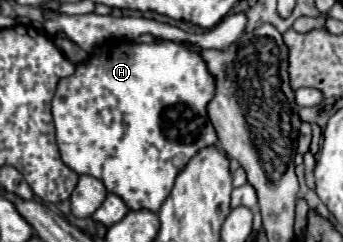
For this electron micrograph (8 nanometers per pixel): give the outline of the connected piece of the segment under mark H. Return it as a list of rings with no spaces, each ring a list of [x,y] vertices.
[[[109,41],[101,47],[97,47],[97,51],[93,51],[85,63],[77,65],[77,69],[71,77],[61,79],[57,85],[57,93],[53,97],[53,121],[55,121],[55,129],[57,129],[57,145],[61,151],[61,159],[67,167],[77,171],[79,175],[91,175],[91,177],[97,177],[99,181],[103,181],[107,191],[119,195],[127,203],[129,209],[133,209],[133,211],[147,209],[147,211],[157,213],[161,203],[171,193],[175,177],[185,169],[187,161],[191,157],[195,157],[201,149],[217,145],[215,129],[211,127],[211,121],[209,121],[207,111],[205,111],[211,97],[213,97],[213,77],[209,75],[203,59],[197,53],[191,53],[187,47],[183,47],[179,43],[169,43],[169,41],[151,43],[151,45],[131,43],[131,41]]]

